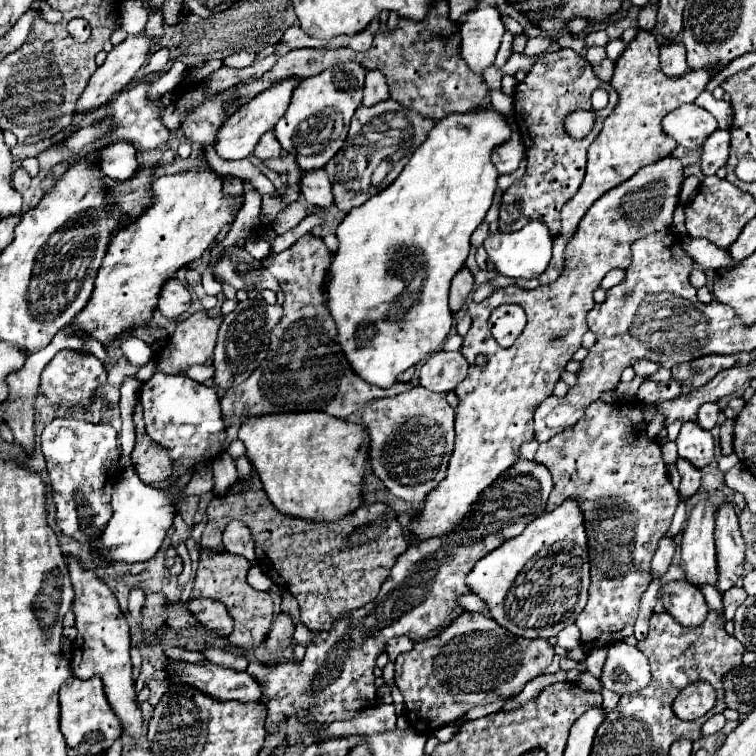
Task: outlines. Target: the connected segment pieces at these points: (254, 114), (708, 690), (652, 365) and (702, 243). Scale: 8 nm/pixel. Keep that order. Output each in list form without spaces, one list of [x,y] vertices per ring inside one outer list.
[[[284,78],[280,82],[274,82],[270,88],[262,90],[260,94],[250,98],[242,108],[238,108],[234,114],[230,114],[230,118],[222,126],[222,130],[216,138],[216,144],[214,144],[218,156],[224,156],[224,160],[242,160],[242,158],[246,158],[254,150],[254,146],[262,138],[262,134],[272,130],[274,124],[282,118],[298,82],[300,82],[300,78]]]
[[[690,684],[678,694],[678,700],[674,700],[674,714],[682,720],[696,720],[714,706],[714,700],[716,692],[710,684]]]
[[[638,360],[636,364],[634,364],[634,372],[636,372],[636,376],[640,376],[640,378],[650,378],[654,372],[658,372],[658,364],[656,362],[650,362],[650,360]]]
[[[684,238],[682,244],[686,246],[686,252],[694,258],[694,262],[702,264],[702,268],[706,270],[716,270],[734,262],[728,250],[720,250],[706,238]]]

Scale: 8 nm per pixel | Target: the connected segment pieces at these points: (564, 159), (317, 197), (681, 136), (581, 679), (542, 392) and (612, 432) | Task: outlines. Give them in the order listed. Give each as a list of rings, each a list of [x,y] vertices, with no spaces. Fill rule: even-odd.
[[[566,48],[558,52],[546,52],[538,58],[538,62],[526,74],[524,82],[520,82],[514,92],[514,120],[518,120],[518,128],[522,130],[522,136],[524,136],[528,164],[526,164],[526,174],[522,176],[522,180],[510,186],[502,196],[500,220],[498,220],[500,230],[514,232],[526,226],[528,222],[538,220],[546,224],[546,228],[552,234],[558,234],[560,208],[576,194],[584,178],[586,148],[598,136],[604,118],[614,110],[616,102],[618,102],[616,90],[608,82],[598,80],[596,74],[592,72],[590,62],[578,56],[574,50]],[[596,88],[604,88],[608,92],[610,96],[608,106],[604,110],[596,110],[594,128],[586,138],[582,140],[570,138],[564,128],[566,116],[576,110],[592,112],[594,108],[590,104],[590,94]]]
[[[324,170],[304,172],[302,182],[300,182],[300,192],[310,206],[318,206],[318,208],[324,208],[324,210],[334,206],[332,186],[330,186],[328,174]]]
[[[682,104],[662,118],[664,134],[684,148],[702,146],[714,128],[718,128],[716,118],[696,104]]]
[[[582,672],[582,674],[578,676],[576,684],[578,684],[580,688],[584,688],[584,690],[600,690],[600,684],[598,684],[598,680],[596,680],[594,676],[590,676],[588,672]]]
[[[674,156],[662,158],[654,162],[654,166],[644,166],[634,174],[634,178],[630,178],[630,182],[624,182],[618,190],[604,194],[586,212],[582,226],[578,226],[574,238],[566,246],[566,262],[558,280],[534,290],[522,290],[512,284],[494,290],[494,294],[480,304],[468,304],[472,326],[464,336],[460,352],[470,364],[470,374],[454,390],[458,396],[456,444],[448,462],[446,478],[428,492],[422,508],[410,520],[408,534],[414,536],[416,542],[440,538],[458,526],[478,496],[520,458],[520,446],[534,440],[534,408],[544,398],[552,396],[562,370],[580,348],[582,336],[588,330],[586,314],[594,308],[592,292],[610,270],[626,268],[630,264],[632,242],[672,226],[672,214],[678,206],[682,182],[684,166]],[[500,304],[520,304],[528,316],[526,328],[510,348],[502,348],[492,338],[486,324],[490,312]],[[478,356],[486,358],[484,368],[476,364]]]
[[[598,400],[586,408],[578,424],[540,444],[534,456],[554,478],[546,510],[552,510],[566,498],[576,500],[576,484],[582,484],[584,492],[610,492],[610,496],[592,498],[600,500],[600,510],[596,518],[586,520],[592,582],[588,604],[576,618],[586,654],[612,644],[614,632],[622,632],[624,626],[630,628],[626,636],[632,634],[640,596],[652,578],[650,562],[654,550],[658,540],[668,532],[672,514],[680,502],[678,490],[668,482],[660,444],[656,440],[650,442],[644,428],[646,422],[638,400],[618,400],[614,404]],[[616,422],[620,422],[620,426]],[[638,564],[642,566],[640,572],[636,570]]]

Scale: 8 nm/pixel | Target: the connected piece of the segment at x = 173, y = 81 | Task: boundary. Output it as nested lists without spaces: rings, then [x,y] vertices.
[[[178,58],[176,60],[170,60],[170,70],[164,72],[156,82],[154,82],[154,94],[168,94],[170,90],[174,90],[174,86],[178,86],[178,82],[182,80],[184,72],[186,72],[186,66],[184,62],[180,62]]]

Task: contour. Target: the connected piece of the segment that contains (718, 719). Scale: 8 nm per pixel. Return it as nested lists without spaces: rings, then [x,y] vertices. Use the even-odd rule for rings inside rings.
[[[722,714],[712,716],[710,720],[704,722],[704,726],[702,726],[702,736],[708,736],[708,734],[716,734],[716,732],[720,732],[724,724],[726,724],[726,718],[724,718]]]

